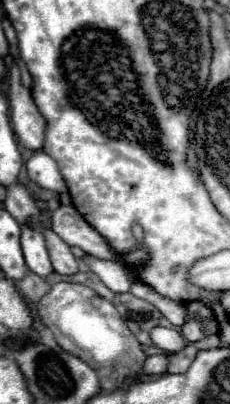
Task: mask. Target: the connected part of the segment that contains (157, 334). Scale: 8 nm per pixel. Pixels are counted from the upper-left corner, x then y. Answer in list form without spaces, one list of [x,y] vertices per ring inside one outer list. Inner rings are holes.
[[[154,327],[150,331],[150,337],[152,337],[152,343],[160,349],[164,349],[166,353],[178,353],[186,347],[186,341],[184,337],[180,335],[178,329],[166,329],[166,327]]]

